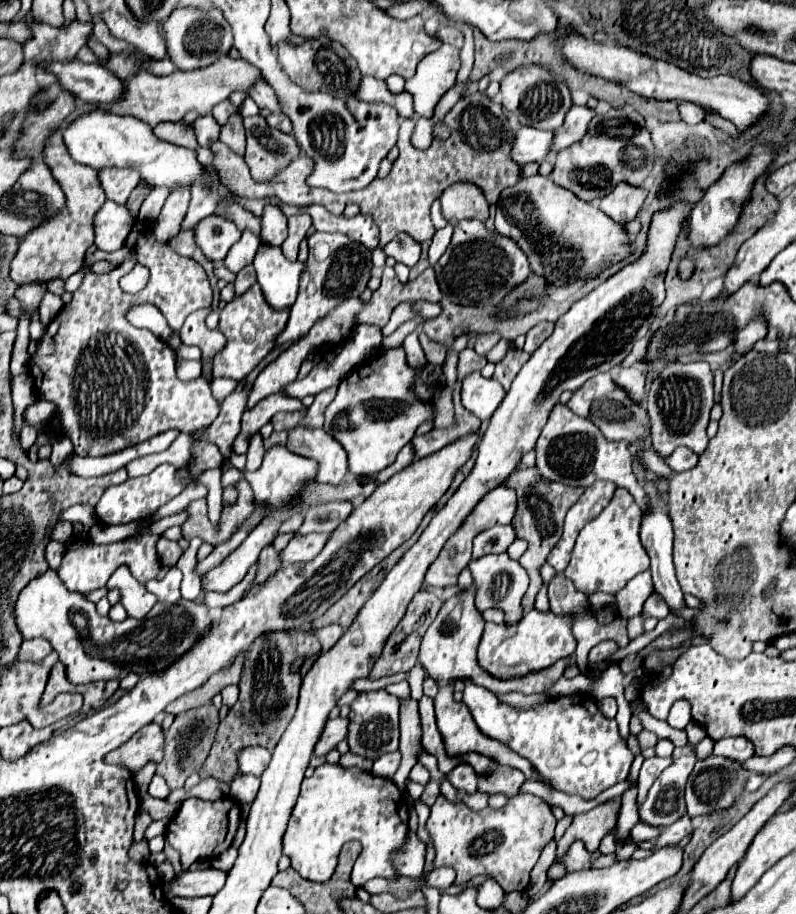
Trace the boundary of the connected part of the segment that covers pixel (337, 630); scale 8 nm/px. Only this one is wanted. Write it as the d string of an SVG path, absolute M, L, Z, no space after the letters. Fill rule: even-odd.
M330 624L330 626L324 626L320 628L318 632L318 638L320 638L320 644L322 644L322 650L330 650L338 640L340 636L344 634L344 628L340 624Z

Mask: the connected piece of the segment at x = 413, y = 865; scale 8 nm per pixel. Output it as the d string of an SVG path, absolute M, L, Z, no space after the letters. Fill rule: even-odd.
M410 832L410 840L406 840L406 852L398 856L398 872L408 878L418 878L424 868L424 854L424 844L416 836L416 832Z

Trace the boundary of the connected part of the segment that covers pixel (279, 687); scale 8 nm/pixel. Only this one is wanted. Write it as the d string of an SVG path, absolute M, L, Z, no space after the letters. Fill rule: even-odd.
M272 632L260 636L244 650L244 670L238 682L240 698L238 704L228 712L224 722L220 722L218 734L214 738L210 756L204 764L204 770L220 780L230 784L232 778L238 774L238 748L246 746L264 746L274 748L284 734L286 726L290 724L296 704L298 704L298 690L300 690L300 674L292 674L290 666L296 658L308 658L320 650L318 638L312 632Z

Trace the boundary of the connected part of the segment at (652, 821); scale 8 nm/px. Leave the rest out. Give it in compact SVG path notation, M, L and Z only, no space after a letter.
M688 744L684 748L676 748L672 758L674 758L674 764L658 776L658 780L648 790L646 800L638 804L640 822L656 828L670 826L672 822L676 822L686 814L682 788L686 784L690 768L694 768L694 762L696 762L694 746Z

